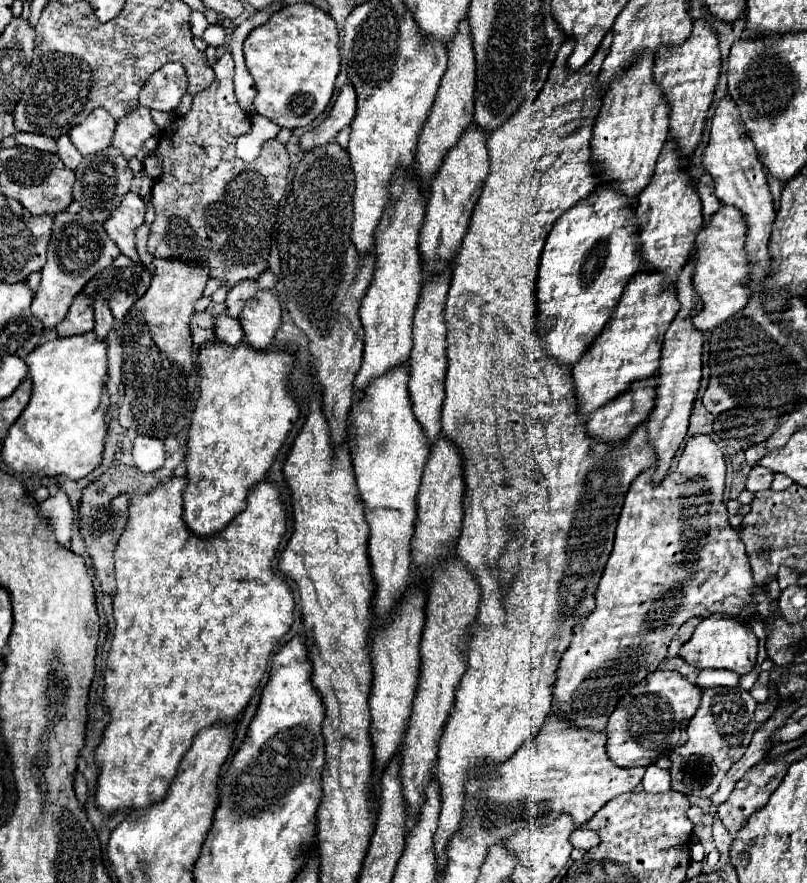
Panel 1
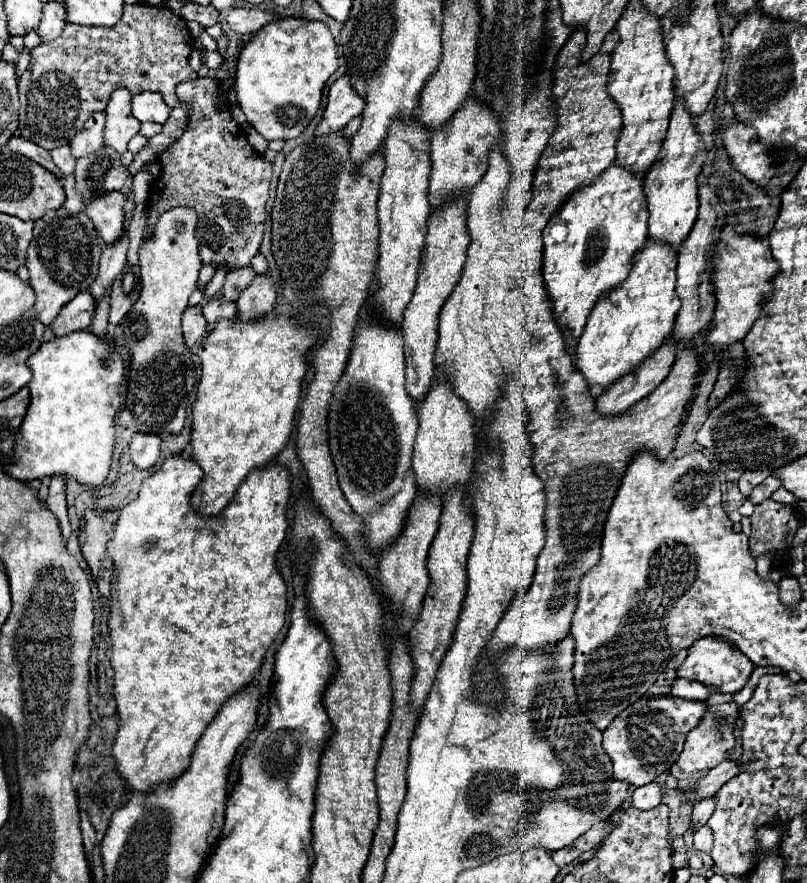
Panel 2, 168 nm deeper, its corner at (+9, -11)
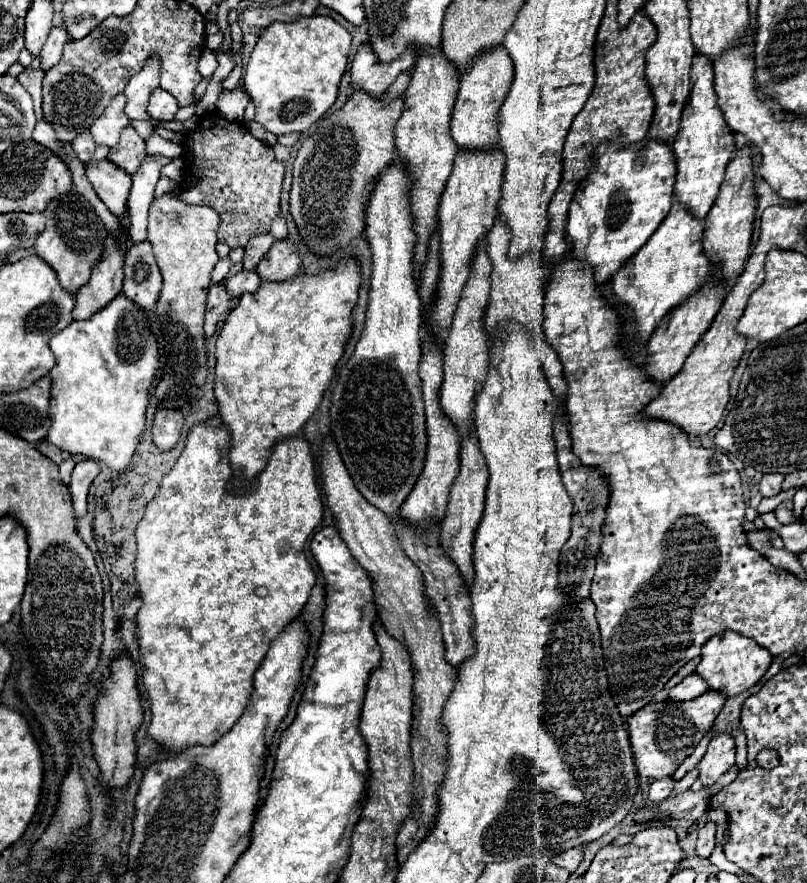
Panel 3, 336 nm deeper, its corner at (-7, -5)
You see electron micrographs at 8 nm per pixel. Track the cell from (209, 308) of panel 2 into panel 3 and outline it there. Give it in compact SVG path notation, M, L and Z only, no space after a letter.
M242 269L242 271L234 273L234 275L228 275L224 285L228 285L228 291L230 291L234 297L238 297L238 295L242 295L244 291L256 291L258 285L260 285L260 277L258 277L256 271L246 271L246 269Z

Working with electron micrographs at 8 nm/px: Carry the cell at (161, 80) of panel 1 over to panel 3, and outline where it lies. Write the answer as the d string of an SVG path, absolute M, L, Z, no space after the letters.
M160 87L152 91L146 113L154 121L172 121L176 111L178 111L178 103L176 103L176 99L172 99L172 95L168 91L164 91Z

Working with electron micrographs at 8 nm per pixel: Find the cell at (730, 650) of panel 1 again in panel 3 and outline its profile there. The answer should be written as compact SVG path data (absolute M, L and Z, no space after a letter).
M724 631L720 635L714 635L704 647L702 647L702 661L696 667L696 675L700 675L710 689L720 691L726 697L734 697L742 691L748 691L754 687L760 677L768 671L772 663L772 655L768 649L760 647L754 639L744 637L736 631Z

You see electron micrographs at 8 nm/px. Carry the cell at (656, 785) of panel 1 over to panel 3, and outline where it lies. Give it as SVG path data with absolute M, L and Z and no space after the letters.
M672 777L656 779L656 781L650 785L648 797L650 797L650 801L654 801L654 803L656 803L656 801L664 801L666 797L670 797L672 789L674 789L674 779L672 779Z

